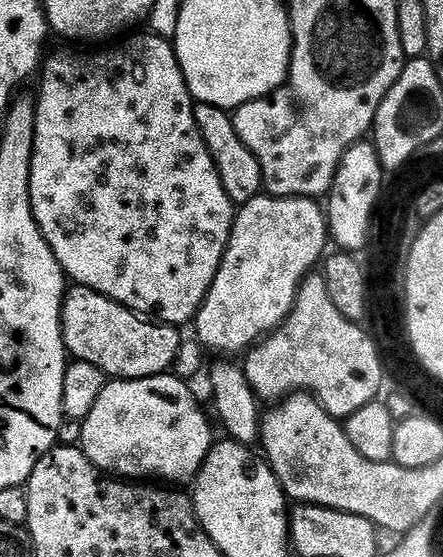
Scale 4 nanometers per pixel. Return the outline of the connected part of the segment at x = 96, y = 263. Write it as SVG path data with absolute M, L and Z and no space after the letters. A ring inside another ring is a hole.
M151 30L133 32L126 34L131 36L123 35L101 46L66 46L70 48L62 48L51 56L49 53L43 59L40 65L42 81L38 84L39 92L36 92L34 101L34 145L28 178L30 205L36 226L40 226L40 234L44 234L44 242L48 242L52 254L56 254L56 262L60 262L63 272L73 283L88 286L140 316L163 324L189 325L204 302L212 286L212 278L216 278L216 270L224 258L236 206L228 194L224 194L212 154L208 154L208 146L204 146L204 138L200 138L194 117L195 101L186 88L173 43Z

